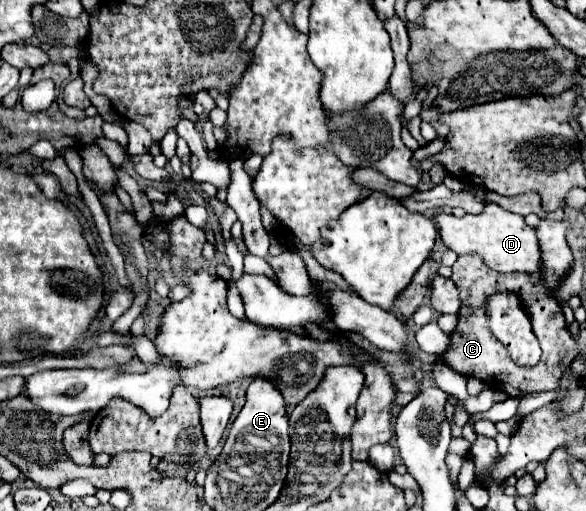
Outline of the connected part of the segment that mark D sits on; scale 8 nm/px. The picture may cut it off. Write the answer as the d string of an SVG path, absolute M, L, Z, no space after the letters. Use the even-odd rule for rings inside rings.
M487 204L481 214L465 214L457 218L453 214L437 214L435 216L441 240L457 254L477 252L485 258L489 268L497 272L541 272L541 248L535 236L535 230L525 224L523 216L503 210L497 204Z

